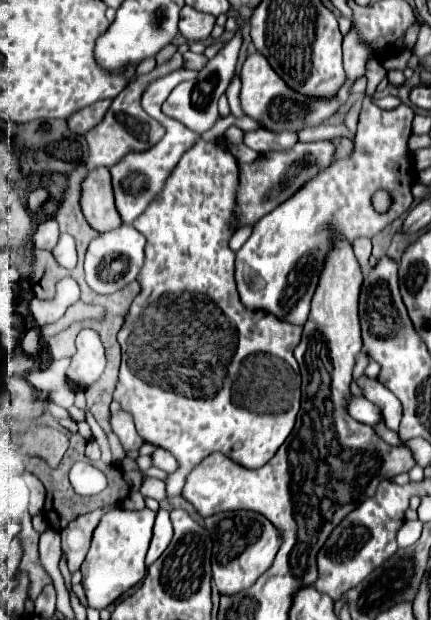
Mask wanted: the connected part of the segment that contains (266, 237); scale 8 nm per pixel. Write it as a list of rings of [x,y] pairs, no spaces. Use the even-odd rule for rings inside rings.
[[[364,98],[358,130],[354,136],[354,148],[348,158],[334,160],[330,166],[320,170],[316,178],[310,178],[288,202],[282,202],[276,210],[264,216],[256,226],[248,242],[236,254],[236,284],[242,302],[252,310],[266,310],[292,324],[304,324],[308,318],[312,294],[316,292],[324,262],[334,248],[334,238],[342,236],[350,244],[356,238],[374,238],[398,216],[402,216],[412,204],[412,154],[408,150],[408,138],[412,134],[414,112],[402,104],[394,110],[382,110],[372,100]],[[378,190],[386,190],[392,204],[386,212],[378,212],[372,198]]]

